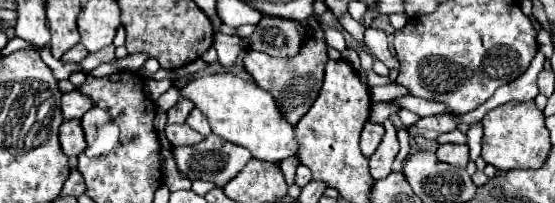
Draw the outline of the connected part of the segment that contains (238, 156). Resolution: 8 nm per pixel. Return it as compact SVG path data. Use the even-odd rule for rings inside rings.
M210 133L202 143L194 145L194 147L174 147L172 155L176 159L178 171L186 179L190 179L190 181L196 181L196 179L200 179L200 181L212 181L216 187L224 187L252 159L252 155L250 155L248 149L244 149L240 145L234 145L234 143L228 143L228 141L220 139L214 133Z

